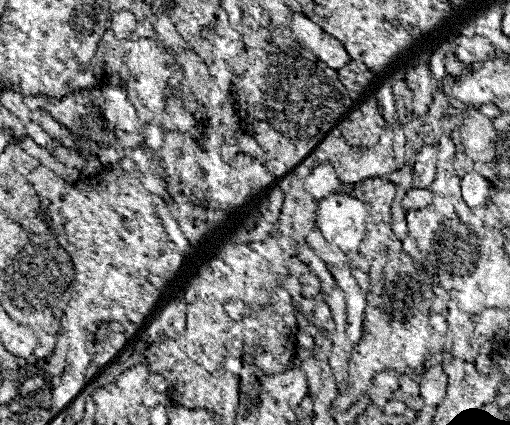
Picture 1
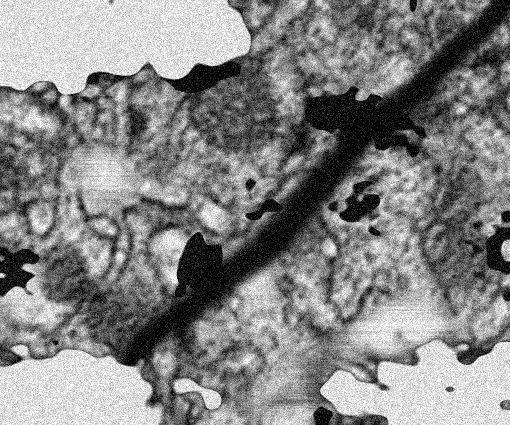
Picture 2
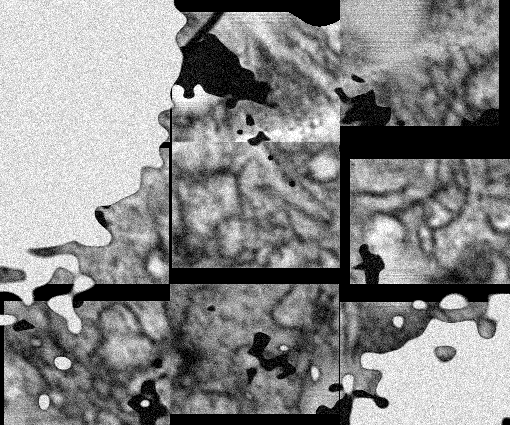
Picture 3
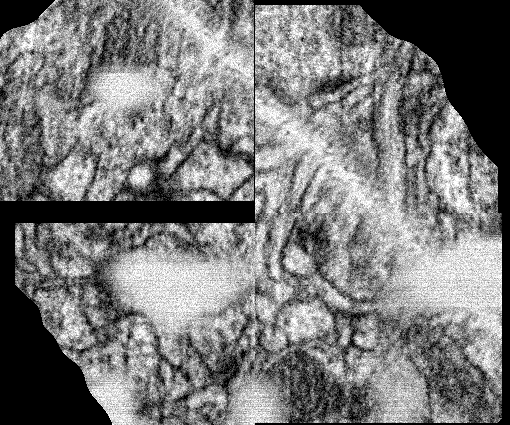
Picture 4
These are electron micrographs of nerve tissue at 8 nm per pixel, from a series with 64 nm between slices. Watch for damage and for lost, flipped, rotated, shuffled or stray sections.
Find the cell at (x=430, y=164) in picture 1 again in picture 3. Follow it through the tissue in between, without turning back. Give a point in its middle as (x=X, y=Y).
(x=451, y=197)

